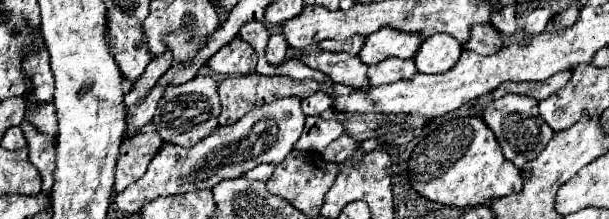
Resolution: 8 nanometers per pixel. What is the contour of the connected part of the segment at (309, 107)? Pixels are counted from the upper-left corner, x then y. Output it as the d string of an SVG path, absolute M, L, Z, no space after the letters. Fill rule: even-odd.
M317 92L317 94L313 94L313 96L309 96L309 98L305 98L303 102L301 102L301 108L303 108L303 112L307 114L307 116L319 116L325 108L329 108L333 104L333 100L325 94L325 92Z

